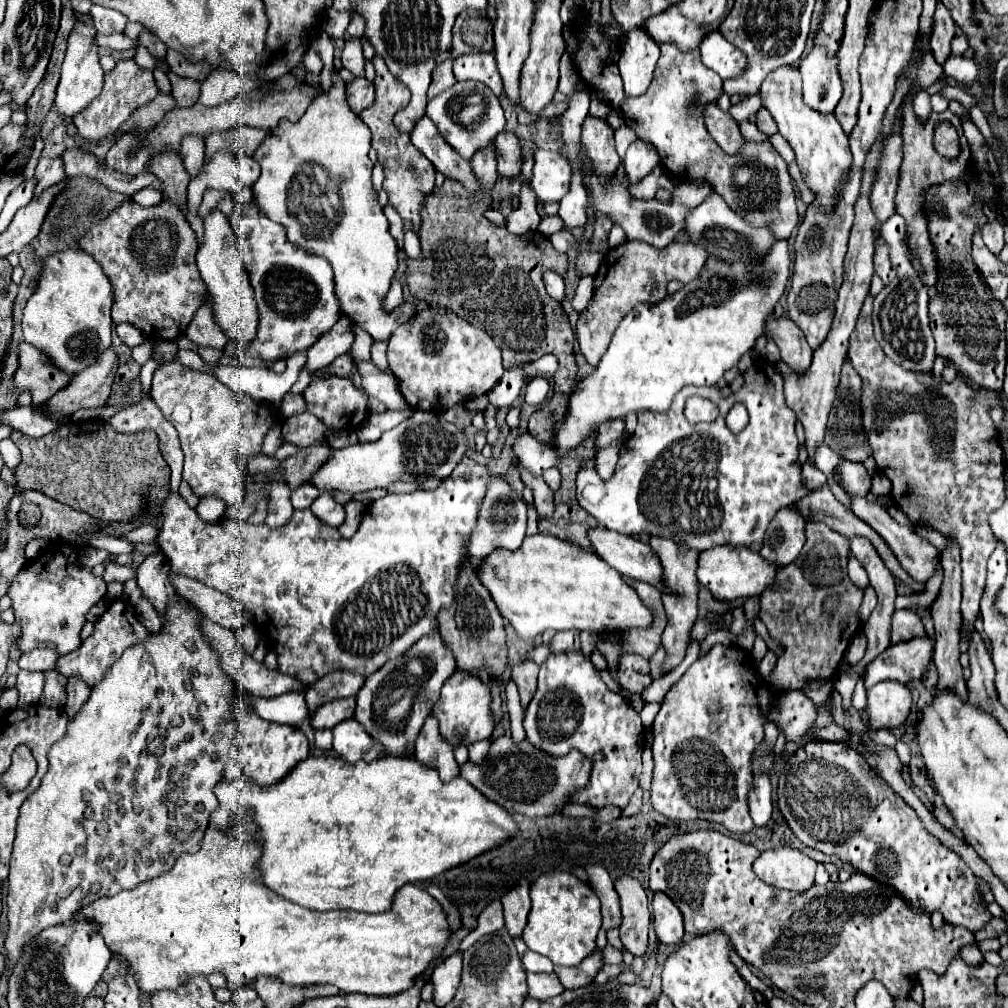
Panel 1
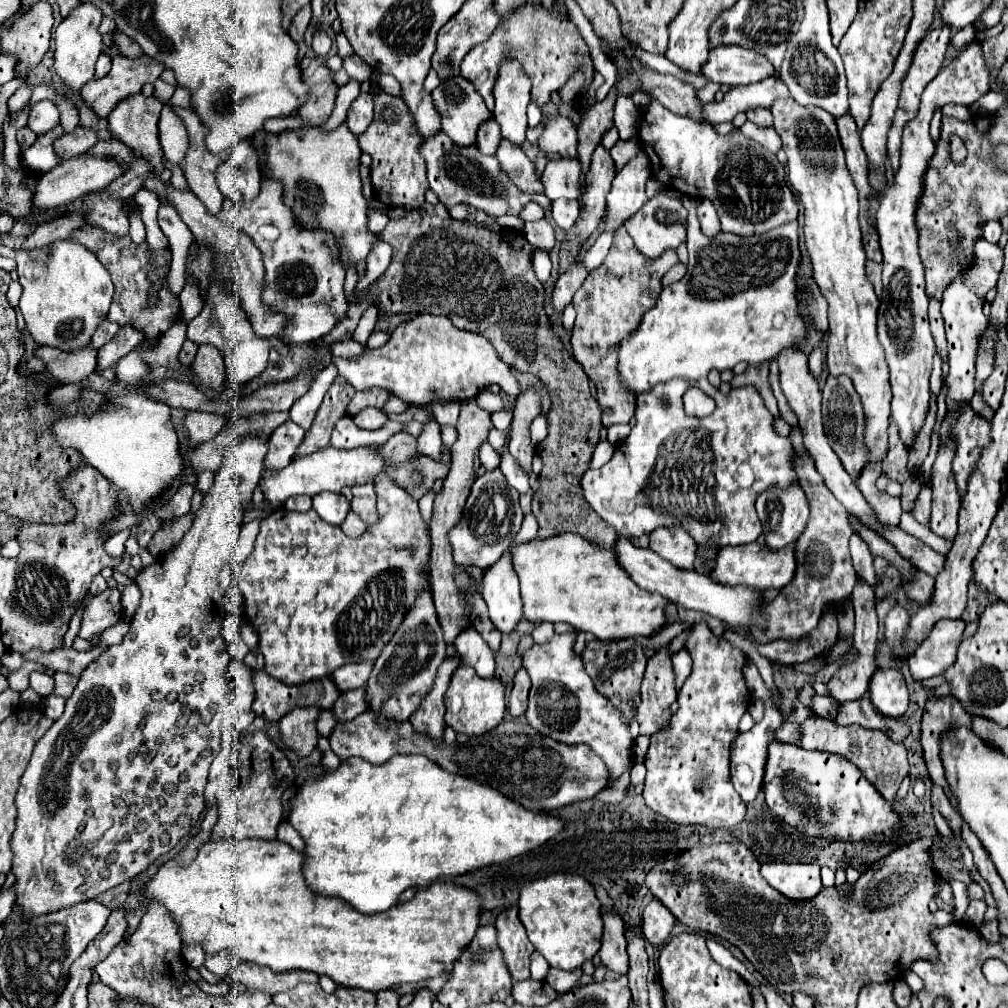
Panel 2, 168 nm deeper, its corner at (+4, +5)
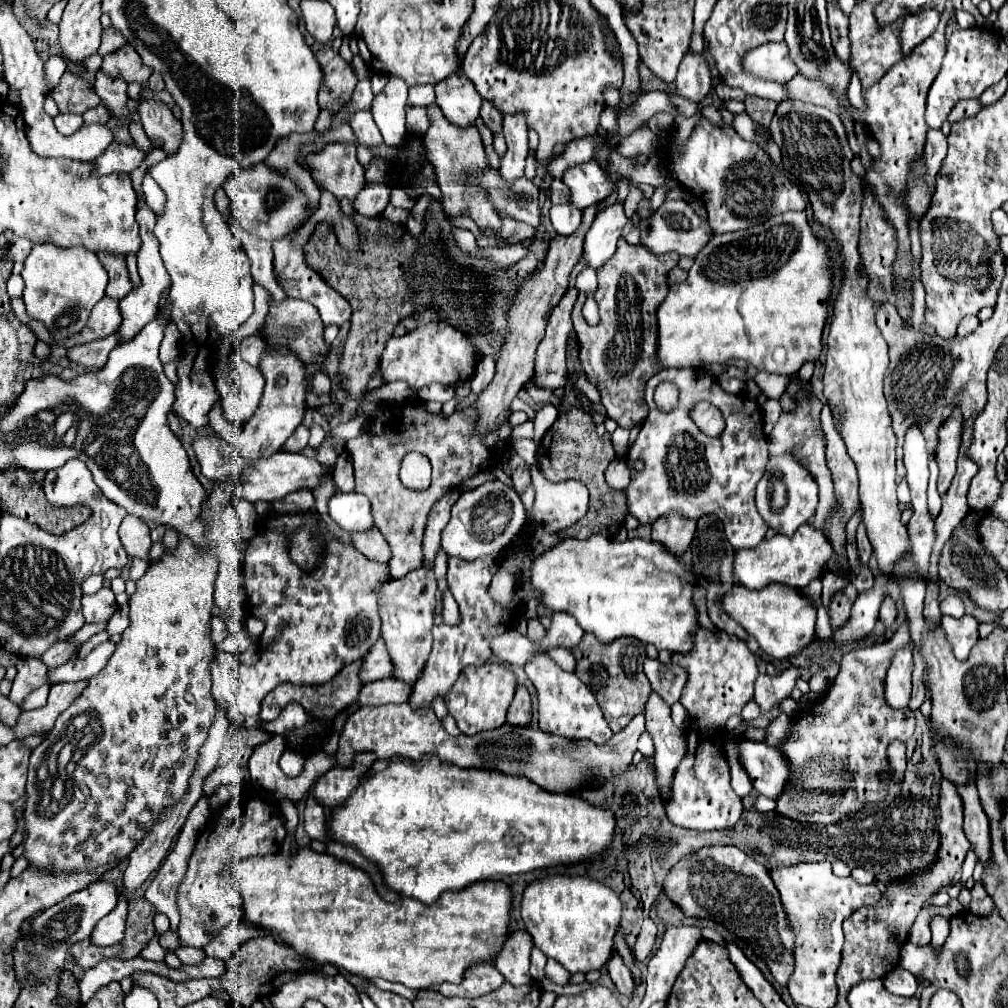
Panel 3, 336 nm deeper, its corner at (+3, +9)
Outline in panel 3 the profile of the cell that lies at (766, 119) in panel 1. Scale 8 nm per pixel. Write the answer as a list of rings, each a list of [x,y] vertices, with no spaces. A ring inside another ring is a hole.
[[[747,97],[745,99],[745,107],[747,107],[747,115],[751,119],[755,119],[757,123],[761,123],[763,127],[769,127],[775,109],[779,103],[773,103],[769,99],[761,99],[761,97]]]

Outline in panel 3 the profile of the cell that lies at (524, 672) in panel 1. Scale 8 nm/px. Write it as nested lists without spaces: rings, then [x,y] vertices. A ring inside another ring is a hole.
[[[519,685],[515,691],[515,699],[507,711],[507,723],[513,727],[529,727],[533,715],[533,701],[529,691]]]

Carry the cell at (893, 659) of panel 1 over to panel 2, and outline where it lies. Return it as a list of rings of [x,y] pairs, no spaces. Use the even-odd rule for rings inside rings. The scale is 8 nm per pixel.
[[[942,619],[938,621],[928,637],[906,655],[906,665],[916,681],[924,681],[938,673],[944,673],[956,659],[956,649],[962,641],[964,621]]]

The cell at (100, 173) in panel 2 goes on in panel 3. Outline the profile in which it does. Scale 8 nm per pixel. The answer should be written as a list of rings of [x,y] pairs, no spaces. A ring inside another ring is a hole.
[[[113,141],[113,147],[101,155],[101,159],[95,159],[95,171],[97,175],[107,173],[133,173],[141,161],[145,159],[145,151],[137,149],[135,145],[125,145]]]

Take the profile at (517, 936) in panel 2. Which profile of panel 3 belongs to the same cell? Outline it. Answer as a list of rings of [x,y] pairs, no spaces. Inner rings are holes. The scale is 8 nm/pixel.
[[[515,931],[509,935],[503,951],[495,959],[495,967],[513,987],[531,983],[531,975],[529,975],[531,949],[533,949],[533,941],[529,933]]]

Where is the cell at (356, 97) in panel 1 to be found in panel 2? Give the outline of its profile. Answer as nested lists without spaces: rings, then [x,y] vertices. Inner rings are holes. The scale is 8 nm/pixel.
[[[360,93],[352,101],[352,105],[348,109],[346,125],[354,135],[360,135],[368,127],[368,123],[372,123],[372,115],[374,115],[372,113],[372,105],[374,105],[374,101],[372,101],[370,93]]]

